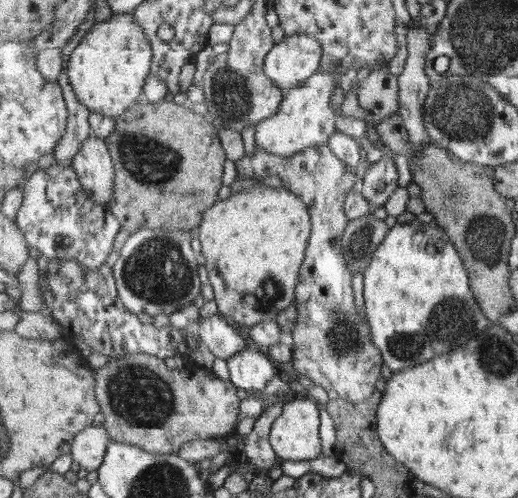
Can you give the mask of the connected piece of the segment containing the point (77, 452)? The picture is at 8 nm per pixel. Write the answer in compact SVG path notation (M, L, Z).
M103 425L81 431L76 435L71 451L74 464L87 471L98 471L112 440L112 435Z

